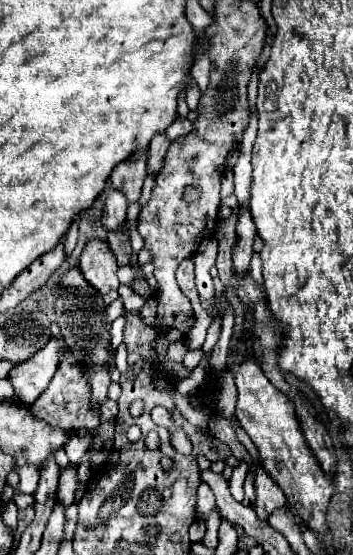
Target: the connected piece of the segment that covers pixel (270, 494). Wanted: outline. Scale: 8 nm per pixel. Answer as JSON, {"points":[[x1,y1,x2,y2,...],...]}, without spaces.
{"points":[[260,465,256,469,256,477,254,477,254,485,256,485,256,515,266,521,266,517,276,509,282,507,286,503,286,495,284,491,274,483,274,479,270,479,270,475,264,471,264,467]]}

